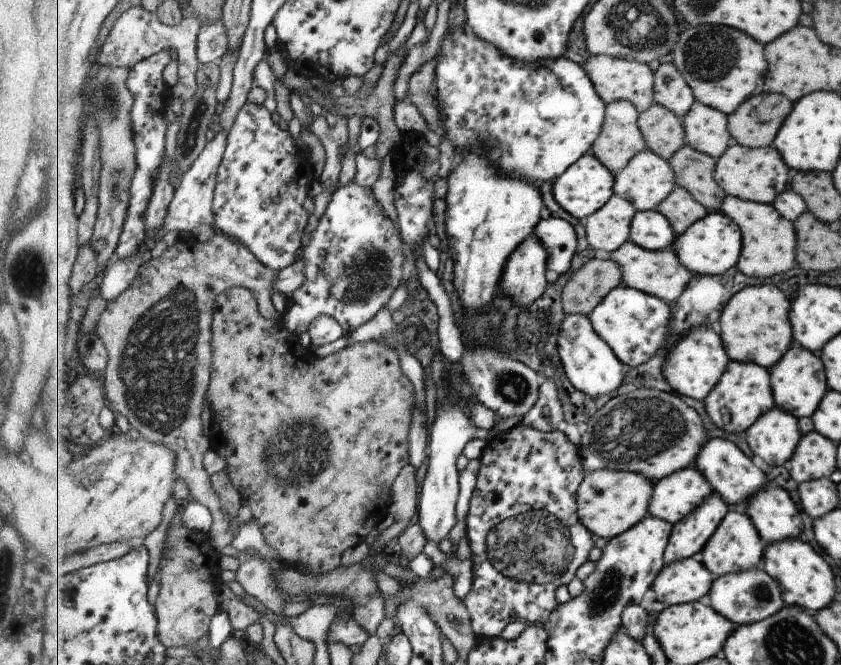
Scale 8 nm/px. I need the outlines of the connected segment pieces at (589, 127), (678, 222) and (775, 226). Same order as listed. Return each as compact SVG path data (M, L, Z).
M463 28L448 29L448 35L445 35L441 41L441 46L437 53L438 66L436 67L435 80L435 96L440 115L444 123L446 138L453 143L455 153L459 153L461 148L467 148L473 142L481 142L489 148L491 158L495 158L495 166L499 166L499 170L503 170L509 178L525 178L527 182L535 182L535 186L540 183L554 181L560 178L563 174L570 170L572 165L575 165L585 154L590 153L591 146L598 141L599 136L603 132L606 124L607 104L599 95L598 88L595 87L594 80L587 74L585 68L575 64L569 58L557 58L554 61L545 62L519 62L519 60L511 59L505 56L499 48L495 48L491 42L479 39L474 32L463 32Z
M676 186L674 193L657 209L670 219L678 235L683 235L709 215L709 210L691 195L689 190Z
M727 195L721 211L731 216L743 232L745 245L737 266L743 274L751 278L771 278L795 268L795 265L799 266L798 228L783 214L779 214L774 204L757 203Z

